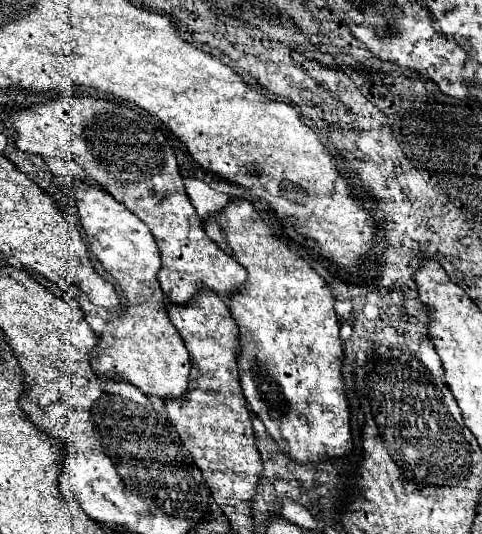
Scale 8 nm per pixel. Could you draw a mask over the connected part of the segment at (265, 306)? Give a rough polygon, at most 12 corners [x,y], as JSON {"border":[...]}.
{"border":[[233,197],[205,231],[251,411],[299,465],[349,455],[329,283]]}

